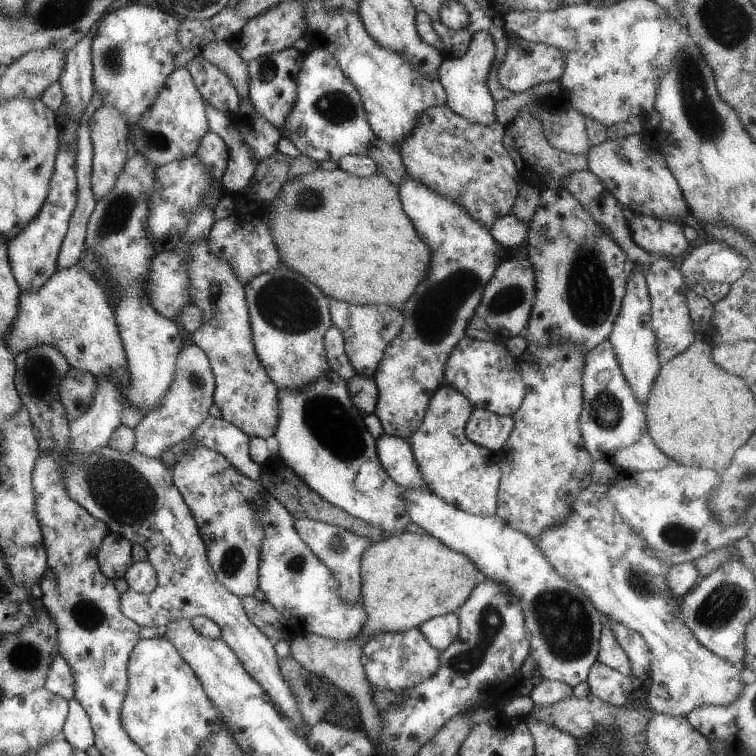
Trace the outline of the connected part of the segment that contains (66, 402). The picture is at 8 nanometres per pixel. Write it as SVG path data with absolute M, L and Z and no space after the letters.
M70 367L59 386L62 404L66 407L69 421L80 418L90 408L98 378L91 372Z

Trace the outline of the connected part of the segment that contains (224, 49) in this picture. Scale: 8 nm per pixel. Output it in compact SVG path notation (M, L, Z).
M230 40L212 41L201 49L200 55L228 75L241 100L249 96L248 63L231 47Z

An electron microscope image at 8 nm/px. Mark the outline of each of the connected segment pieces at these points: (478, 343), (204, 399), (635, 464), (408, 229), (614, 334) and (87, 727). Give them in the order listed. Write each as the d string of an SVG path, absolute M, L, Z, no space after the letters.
M462 337L450 353L446 365L447 384L458 389L475 407L511 417L522 404L526 394L520 362L512 357L505 344Z
M196 344L183 346L175 362L174 378L166 389L161 401L150 409L134 428L133 450L150 458L160 459L168 449L189 443L198 425L210 414L208 410L215 404L215 374L207 354Z
M646 439L618 449L613 458L614 463L622 466L626 472L657 471L674 462L654 442Z
M318 168L314 172L309 172L308 174L285 182L280 187L279 193L275 195L271 201L269 216L266 220L271 230L272 238L276 243L282 264L286 265L290 270L294 270L303 277L308 278L308 280L318 286L320 290L324 288L323 293L326 294L326 296L332 296L332 299L336 296L335 299L337 301L346 301L351 305L388 305L402 310L403 304L414 294L416 287L423 282L429 273L433 250L429 245L424 244L421 236L416 234L414 223L403 209L399 195L399 187L393 182L390 182L384 175L374 173L372 176L366 178L351 175L340 168L332 169L331 171Z
M639 268L629 269L628 272L626 294L608 339L613 344L622 372L630 383L634 396L646 406L652 385L662 364L657 353L657 338L650 324L651 296L646 277Z
M76 699L69 701L69 713L61 736L76 750L85 751L90 745L95 744L90 717Z

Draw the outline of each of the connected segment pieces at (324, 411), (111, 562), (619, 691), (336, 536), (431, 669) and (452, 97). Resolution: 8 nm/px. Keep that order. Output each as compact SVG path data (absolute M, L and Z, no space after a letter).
M329 368L324 375L304 387L279 390L277 399L279 419L273 435L278 440L279 460L289 466L314 492L350 516L380 527L390 537L406 531L411 518L402 496L404 488L396 484L382 466L376 450L377 440L365 428L364 414L352 400L348 381Z
M109 531L97 552L97 561L104 576L113 580L122 578L134 564L132 549L133 544L127 538Z
M600 661L594 662L590 667L586 681L595 697L615 707L626 704L635 690L629 676Z
M296 519L295 527L300 538L330 569L334 578L339 582L337 593L342 602L346 605L357 603L361 598L361 556L373 542L345 528L312 519Z
M415 628L404 632L374 634L362 647L361 661L367 680L374 688L398 694L438 672L440 655L441 652L426 640L420 629Z
M486 29L476 30L467 51L460 57L445 57L441 62L438 80L447 92L447 105L471 123L487 125L497 120L496 101L486 84L490 67L495 59L495 40Z

